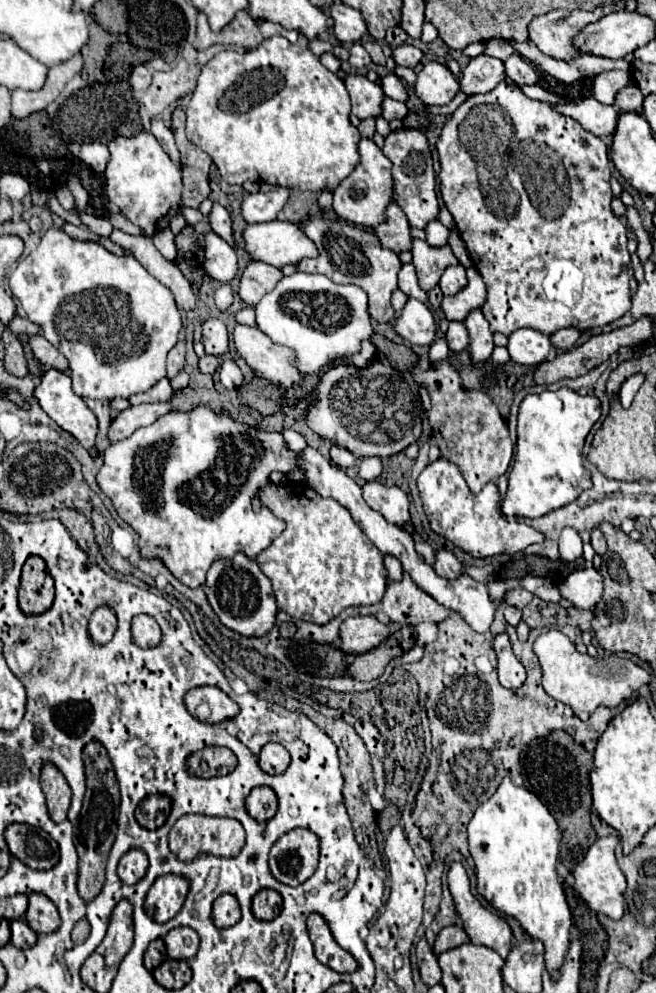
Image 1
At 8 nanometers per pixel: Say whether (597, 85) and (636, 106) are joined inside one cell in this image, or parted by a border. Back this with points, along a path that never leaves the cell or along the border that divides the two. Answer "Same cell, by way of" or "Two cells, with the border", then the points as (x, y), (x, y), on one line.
Two cells, with the border (615, 105), (615, 93), (618, 93), (619, 89), (625, 88), (627, 85), (634, 84)

